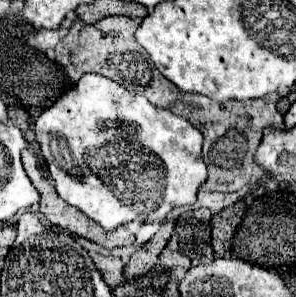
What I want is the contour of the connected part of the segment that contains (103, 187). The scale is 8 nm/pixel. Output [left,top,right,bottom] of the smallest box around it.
[35,74,207,230]

